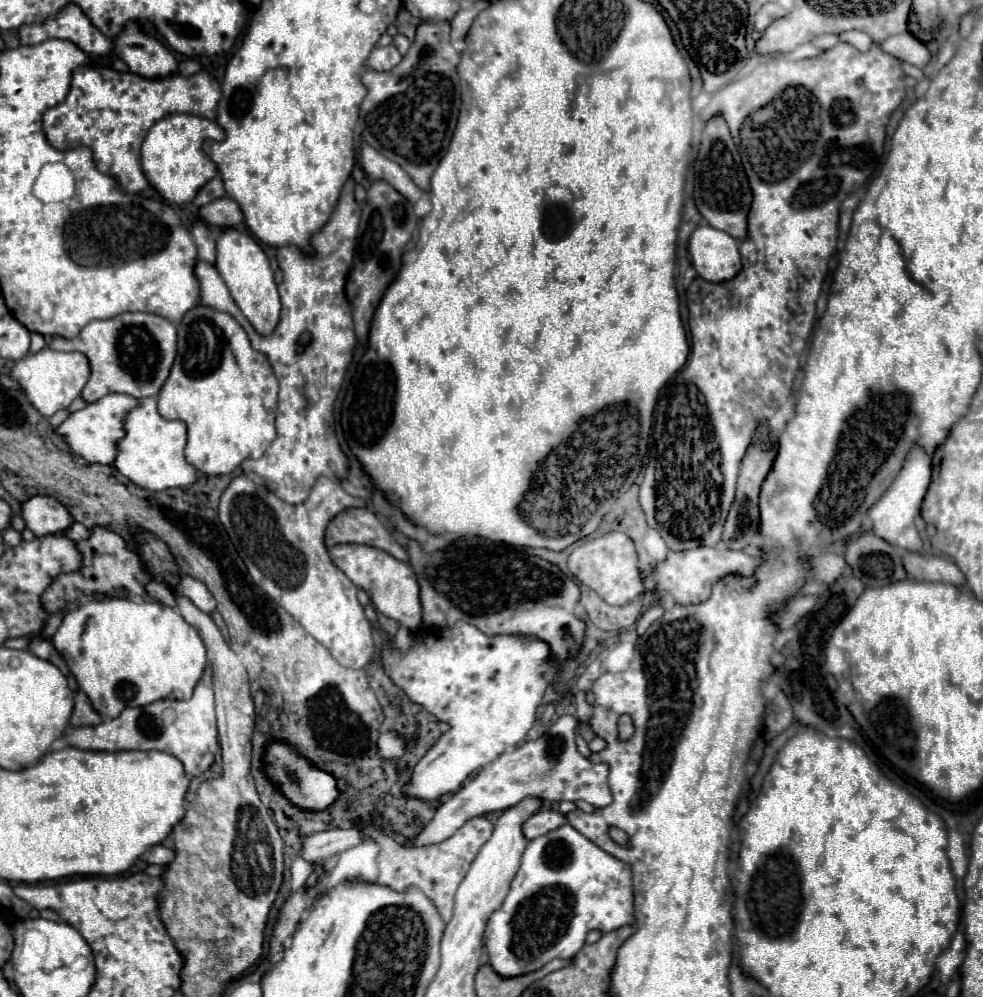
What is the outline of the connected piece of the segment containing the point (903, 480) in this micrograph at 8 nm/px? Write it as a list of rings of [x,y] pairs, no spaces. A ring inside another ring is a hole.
[[[913,446],[909,456],[905,458],[905,464],[903,464],[899,476],[895,478],[895,482],[889,486],[885,496],[869,508],[869,518],[873,520],[873,532],[879,538],[887,540],[889,544],[893,544],[901,550],[921,552],[923,542],[921,542],[921,536],[919,536],[913,520],[921,510],[921,502],[927,492],[929,480],[931,480],[931,458],[923,452],[923,448]]]

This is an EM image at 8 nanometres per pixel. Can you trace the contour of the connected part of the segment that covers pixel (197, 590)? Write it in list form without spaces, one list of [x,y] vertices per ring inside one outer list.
[[[187,574],[179,576],[179,584],[175,586],[175,594],[179,596],[187,596],[199,610],[211,614],[215,610],[215,598],[213,594],[207,590],[207,586],[203,586],[201,580],[195,580]]]

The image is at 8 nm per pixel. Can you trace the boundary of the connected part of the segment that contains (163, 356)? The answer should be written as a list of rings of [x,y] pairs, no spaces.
[[[123,312],[109,320],[89,322],[75,338],[45,336],[45,344],[51,350],[63,352],[77,350],[87,356],[91,376],[81,392],[81,398],[87,404],[97,402],[107,394],[127,394],[133,398],[147,398],[159,394],[161,386],[165,384],[171,372],[171,364],[177,354],[177,328],[157,314]]]

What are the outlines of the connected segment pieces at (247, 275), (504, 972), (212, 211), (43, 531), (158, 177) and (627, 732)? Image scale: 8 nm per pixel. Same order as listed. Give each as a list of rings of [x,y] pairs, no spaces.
[[[227,230],[217,240],[217,262],[215,262],[221,278],[225,280],[235,304],[245,314],[245,318],[251,322],[251,326],[261,334],[269,336],[277,322],[281,312],[281,300],[277,292],[277,284],[273,280],[273,270],[269,266],[269,258],[261,250],[261,246],[245,232]]]
[[[563,824],[527,844],[509,894],[485,928],[489,964],[505,978],[521,976],[553,958],[573,958],[585,944],[589,930],[605,934],[633,922],[629,864],[603,852],[573,826]]]
[[[227,196],[201,206],[199,216],[201,216],[201,220],[205,220],[207,224],[217,226],[217,228],[235,228],[243,222],[243,214],[241,214],[237,202],[233,202]]]
[[[31,496],[21,504],[21,516],[35,536],[59,534],[73,522],[65,506],[51,496]]]
[[[173,114],[151,126],[141,146],[141,168],[149,184],[169,204],[191,202],[195,194],[217,174],[215,164],[203,152],[205,140],[223,140],[225,132],[217,122],[193,116]]]
[[[623,714],[619,718],[619,740],[629,740],[633,736],[633,732],[635,732],[635,726],[633,726],[631,716]]]

